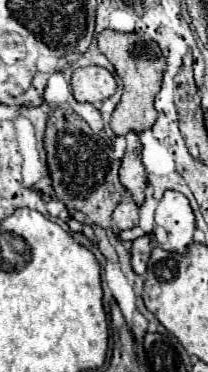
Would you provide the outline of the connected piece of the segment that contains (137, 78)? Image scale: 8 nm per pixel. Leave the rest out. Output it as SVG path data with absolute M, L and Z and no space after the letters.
M106 28L98 34L98 48L114 64L116 74L122 78L122 84L124 84L124 92L122 92L122 98L118 102L118 108L114 108L114 112L112 112L110 128L118 136L128 134L130 130L144 132L146 128L150 128L156 122L154 98L160 92L162 74L164 74L164 68L166 68L166 62L164 62L164 56L162 56L158 44L156 42L146 42L134 32L132 34L122 34L122 32Z

